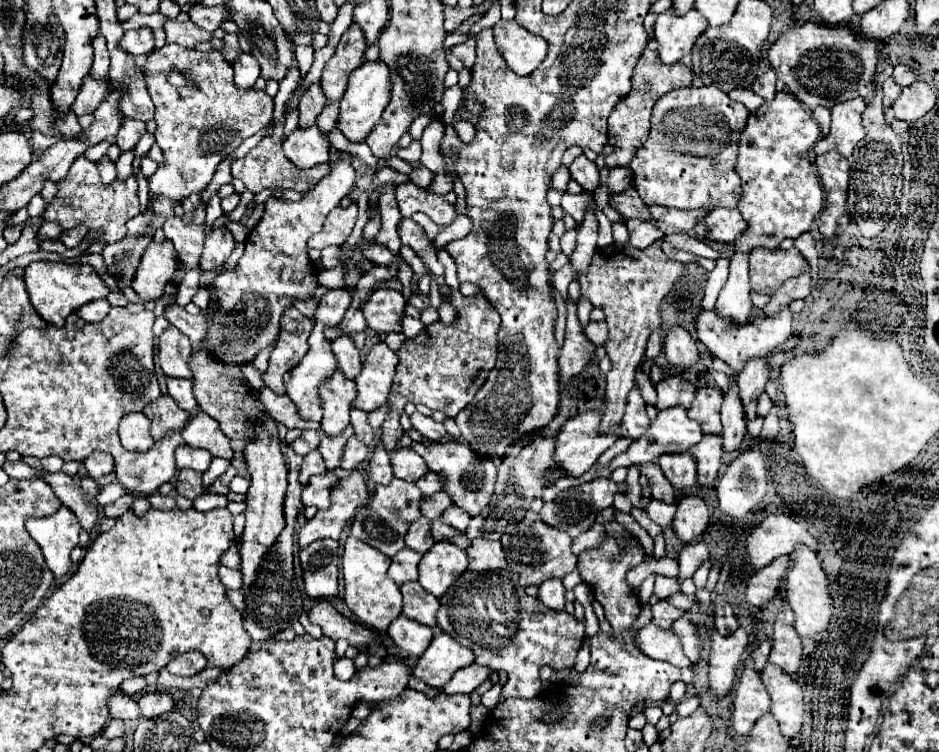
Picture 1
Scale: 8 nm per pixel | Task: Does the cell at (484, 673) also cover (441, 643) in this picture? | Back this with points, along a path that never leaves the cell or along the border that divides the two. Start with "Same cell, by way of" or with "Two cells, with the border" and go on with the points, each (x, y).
Two cells, with the border (442, 689), (454, 677), (454, 674), (457, 673), (458, 670), (461, 670), (462, 668), (465, 668), (466, 666), (470, 666), (470, 664), (475, 663)

